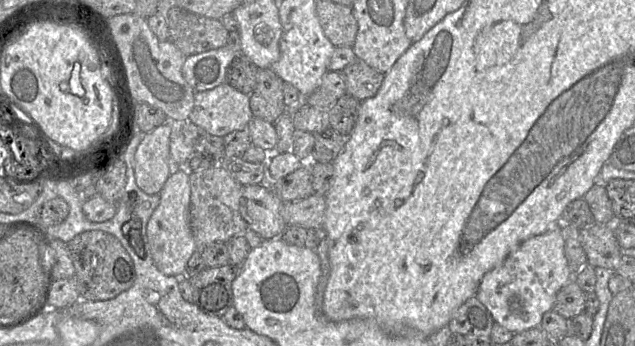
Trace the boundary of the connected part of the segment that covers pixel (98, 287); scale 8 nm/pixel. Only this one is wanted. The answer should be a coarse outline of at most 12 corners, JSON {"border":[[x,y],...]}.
{"border":[[91,230],[66,244],[80,300],[109,300],[133,285],[115,236]]}

